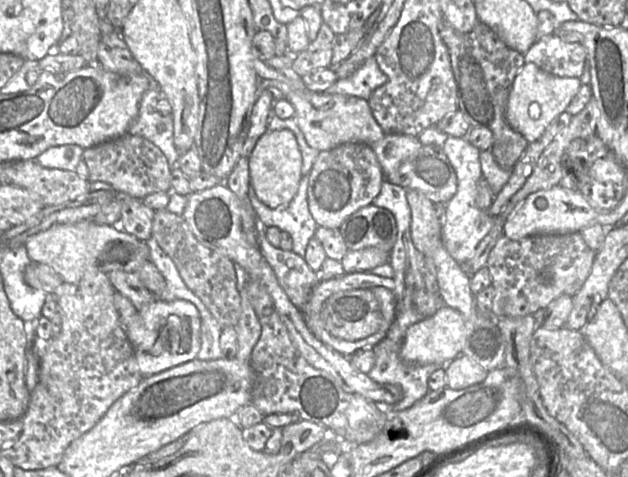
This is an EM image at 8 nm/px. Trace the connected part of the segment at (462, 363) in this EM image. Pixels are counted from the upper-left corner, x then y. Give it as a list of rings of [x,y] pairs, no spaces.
[[[459,355],[445,365],[446,386],[452,390],[461,390],[481,383],[488,371],[472,361],[466,355]]]

